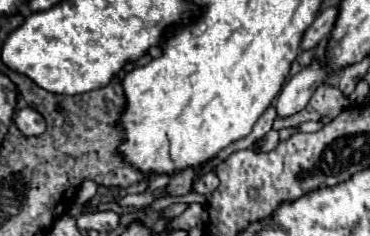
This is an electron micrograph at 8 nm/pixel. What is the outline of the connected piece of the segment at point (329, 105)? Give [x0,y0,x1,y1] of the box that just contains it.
[274,82,350,130]

